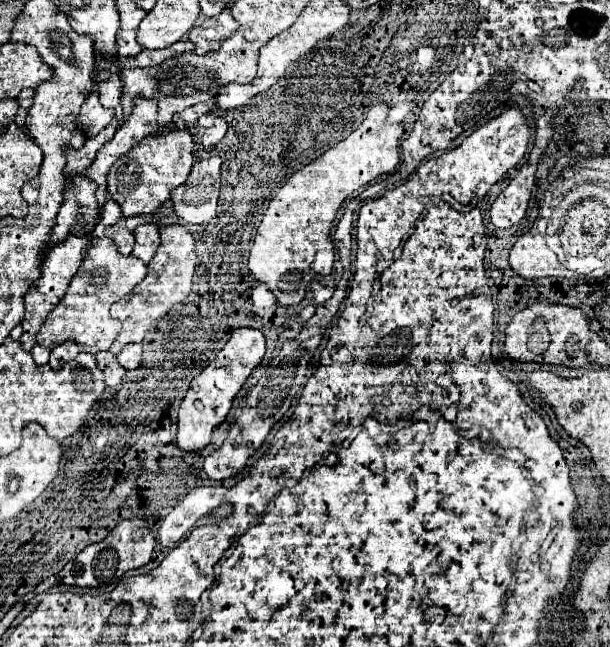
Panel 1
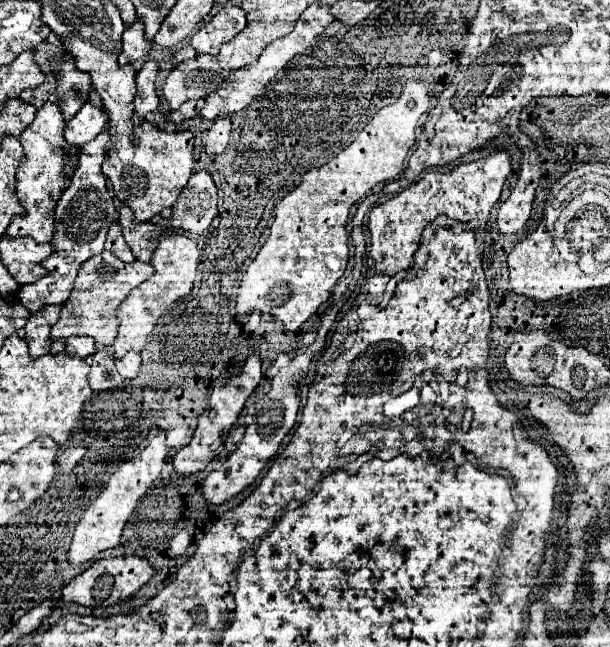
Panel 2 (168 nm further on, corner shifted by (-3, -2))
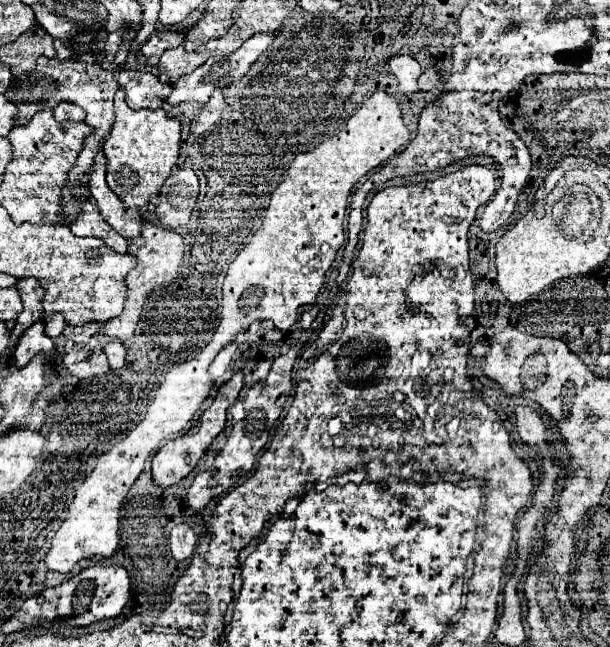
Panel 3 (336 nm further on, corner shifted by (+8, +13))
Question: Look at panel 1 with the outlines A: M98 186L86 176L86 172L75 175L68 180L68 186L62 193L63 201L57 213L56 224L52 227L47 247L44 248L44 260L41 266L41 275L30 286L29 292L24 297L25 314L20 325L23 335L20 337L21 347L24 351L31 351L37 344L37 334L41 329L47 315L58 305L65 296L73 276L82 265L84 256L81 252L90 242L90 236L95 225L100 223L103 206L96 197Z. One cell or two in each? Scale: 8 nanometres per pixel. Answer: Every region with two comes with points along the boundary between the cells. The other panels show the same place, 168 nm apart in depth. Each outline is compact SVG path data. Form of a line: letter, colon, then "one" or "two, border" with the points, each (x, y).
A: two, border (88, 235), (71, 233), (63, 241), (56, 243), (45, 255)

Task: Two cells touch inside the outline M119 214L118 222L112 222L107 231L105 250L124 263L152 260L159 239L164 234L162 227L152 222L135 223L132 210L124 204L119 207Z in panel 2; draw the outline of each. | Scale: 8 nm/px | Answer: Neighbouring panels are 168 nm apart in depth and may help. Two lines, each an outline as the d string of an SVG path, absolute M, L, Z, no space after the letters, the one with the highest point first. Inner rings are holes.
M124 204L119 207L119 214L117 223L122 227L123 237L135 260L144 263L152 260L159 239L164 234L162 227L152 222L135 223L132 210Z
M112 222L112 225L110 225L104 247L105 250L119 257L124 263L133 263L135 261L135 255L133 255L132 250L126 244L122 234L122 227L119 223Z

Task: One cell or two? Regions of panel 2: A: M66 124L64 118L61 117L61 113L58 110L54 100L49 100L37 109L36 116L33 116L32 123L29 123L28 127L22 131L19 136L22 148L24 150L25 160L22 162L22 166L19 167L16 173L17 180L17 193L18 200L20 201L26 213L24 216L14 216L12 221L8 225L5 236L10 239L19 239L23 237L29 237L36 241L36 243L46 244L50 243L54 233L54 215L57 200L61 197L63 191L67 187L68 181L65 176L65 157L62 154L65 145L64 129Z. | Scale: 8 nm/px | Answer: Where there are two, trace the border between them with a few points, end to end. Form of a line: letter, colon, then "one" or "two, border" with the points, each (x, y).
A: one

